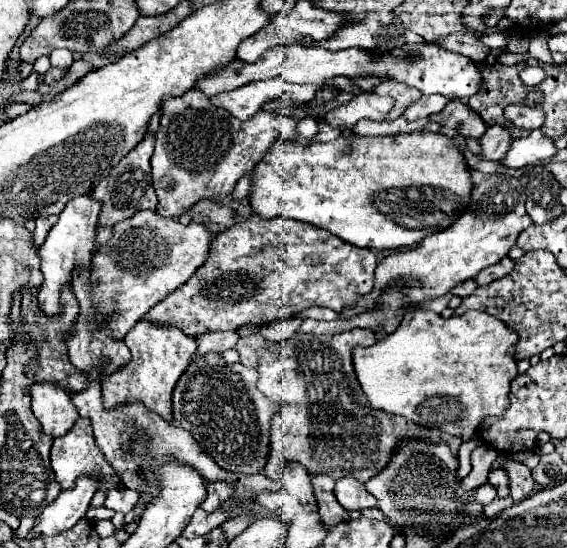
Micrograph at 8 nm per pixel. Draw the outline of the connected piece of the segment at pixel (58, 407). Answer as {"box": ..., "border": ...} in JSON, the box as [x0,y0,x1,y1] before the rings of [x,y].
{"box":[27,384,79,438],"border":[[[33,384],[27,388],[31,396],[31,410],[41,422],[41,430],[53,438],[67,434],[79,418],[71,396],[51,384]]]}

